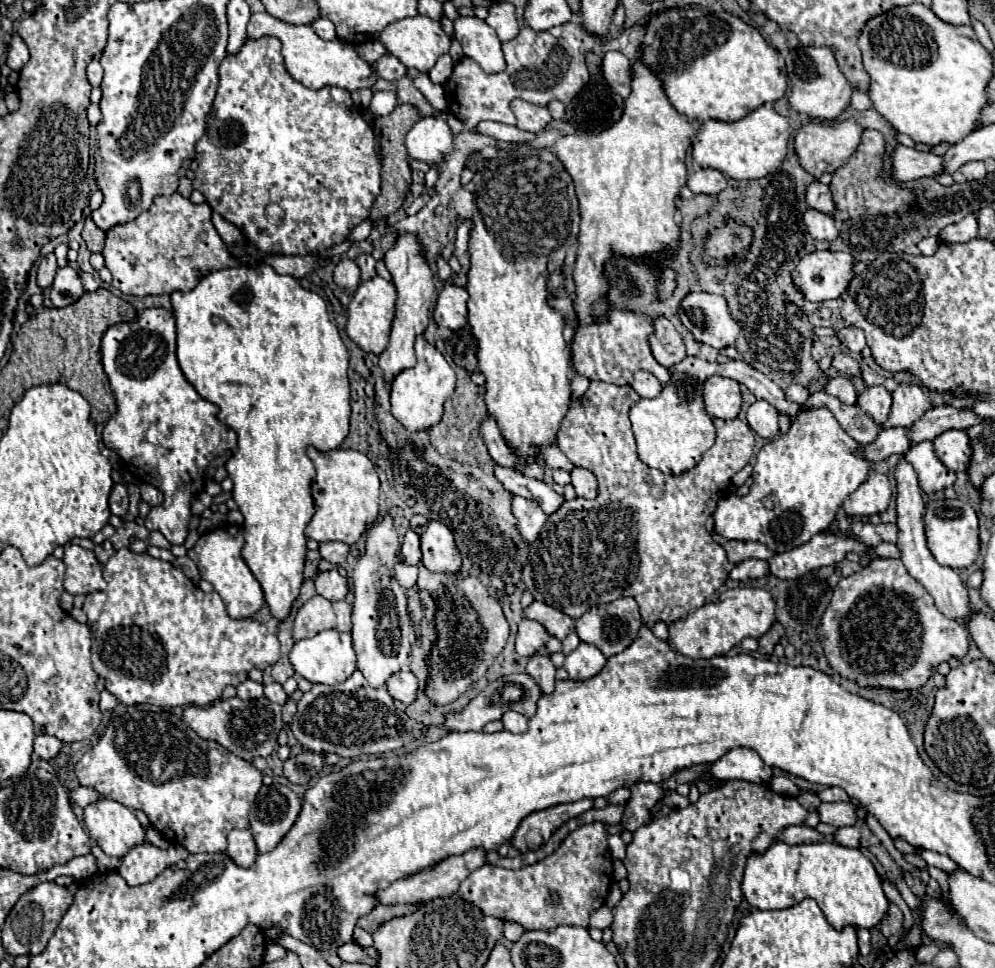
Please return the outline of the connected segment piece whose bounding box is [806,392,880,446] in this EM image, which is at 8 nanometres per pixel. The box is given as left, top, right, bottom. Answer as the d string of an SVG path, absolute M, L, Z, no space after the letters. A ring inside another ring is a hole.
M816 392L808 398L806 408L822 408L826 406L828 410L832 410L832 414L836 416L836 420L840 422L840 426L860 444L868 446L876 440L876 436L880 434L880 426L868 418L868 414L864 414L864 410L860 410L860 406L848 406L842 404L840 400L828 396L826 392Z

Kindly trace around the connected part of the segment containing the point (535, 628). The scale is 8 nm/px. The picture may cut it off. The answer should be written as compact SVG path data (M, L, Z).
M524 618L518 624L518 636L516 636L516 652L522 656L532 656L536 654L544 642L550 638L550 634L546 632L546 628L536 622L536 620L528 620Z

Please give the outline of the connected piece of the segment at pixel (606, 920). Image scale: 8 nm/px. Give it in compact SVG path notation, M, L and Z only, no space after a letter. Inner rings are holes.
M604 904L602 908L598 908L592 916L590 916L590 926L594 926L594 928L600 928L600 930L604 930L604 928L608 928L612 924L612 914L610 914L610 908Z

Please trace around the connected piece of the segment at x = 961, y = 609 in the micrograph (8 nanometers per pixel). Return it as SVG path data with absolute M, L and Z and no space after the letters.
M902 458L896 468L894 468L894 478L896 478L896 488L898 488L898 494L896 494L896 526L898 526L898 550L900 550L900 560L904 562L908 574L912 578L916 578L928 592L930 596L934 598L938 610L948 616L948 618L956 618L960 622L966 622L968 620L968 614L970 614L970 598L968 598L968 592L966 592L966 586L962 584L960 576L952 570L952 568L946 568L946 566L940 566L934 556L930 554L928 546L926 546L926 536L924 536L924 498L922 498L922 490L918 486L918 474L916 470L912 468L912 464Z

